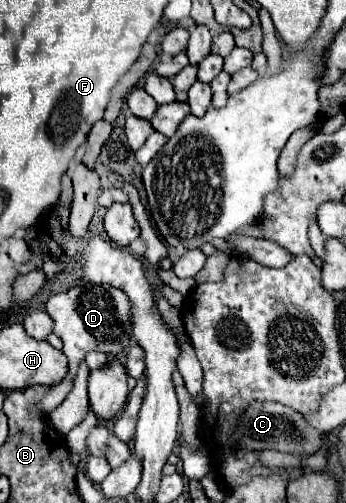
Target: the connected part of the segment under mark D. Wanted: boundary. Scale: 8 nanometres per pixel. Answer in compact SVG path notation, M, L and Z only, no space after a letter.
M78 284L78 286L72 286L66 292L50 296L48 302L46 302L46 312L54 320L54 334L58 338L62 338L62 342L64 342L62 352L68 356L70 372L58 386L54 386L38 402L36 410L42 416L48 416L68 396L68 392L72 390L72 380L76 376L78 364L84 360L86 352L100 350L100 352L116 356L116 354L124 352L124 348L128 348L130 340L132 340L130 302L128 302L128 298L126 298L126 294L122 290L118 290L118 288L110 286L110 284Z

